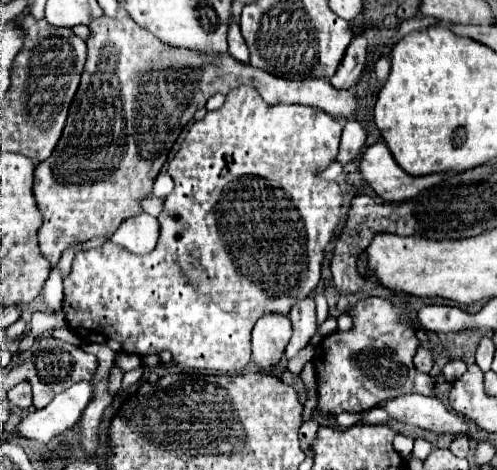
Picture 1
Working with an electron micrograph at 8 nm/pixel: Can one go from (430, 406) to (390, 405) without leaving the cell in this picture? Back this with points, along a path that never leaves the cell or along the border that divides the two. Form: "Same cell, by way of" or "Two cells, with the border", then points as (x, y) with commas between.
Same cell, by way of (410, 404)

